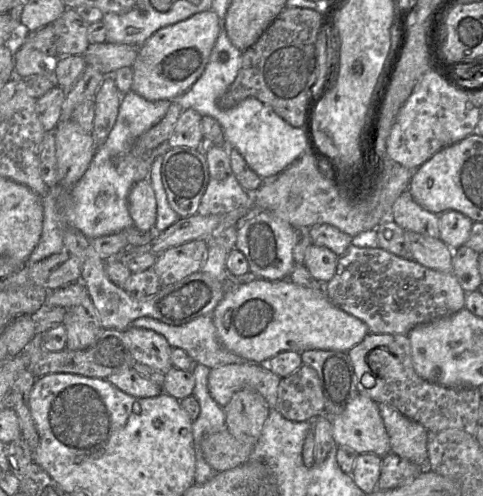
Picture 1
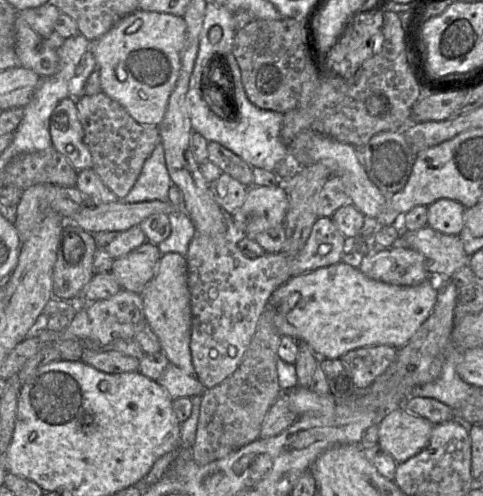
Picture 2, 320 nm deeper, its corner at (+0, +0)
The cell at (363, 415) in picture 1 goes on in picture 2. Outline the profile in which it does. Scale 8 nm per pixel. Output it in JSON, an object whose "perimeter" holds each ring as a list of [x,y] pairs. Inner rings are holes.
{"perimeter":[[[399,407],[378,424],[378,445],[400,464],[426,448],[435,425]]]}

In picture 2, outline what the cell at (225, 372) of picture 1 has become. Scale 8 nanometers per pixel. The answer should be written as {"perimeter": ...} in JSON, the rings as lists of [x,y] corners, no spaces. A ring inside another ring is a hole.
{"perimeter":[[[171,362],[156,381],[166,389],[173,400],[181,397],[200,396],[206,390],[197,377],[186,374]]]}

